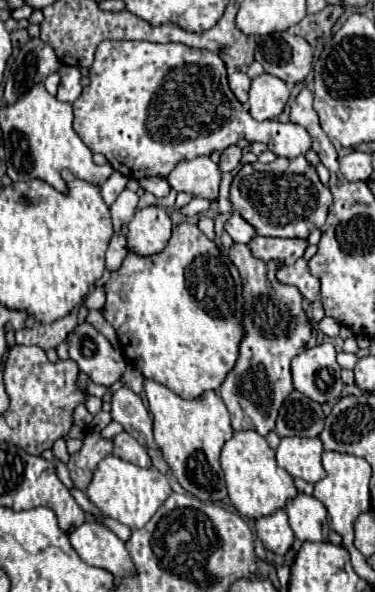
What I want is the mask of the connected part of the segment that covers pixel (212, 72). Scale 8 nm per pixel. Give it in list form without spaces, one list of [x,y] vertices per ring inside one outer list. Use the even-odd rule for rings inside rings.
[[[104,40],[96,48],[94,64],[90,66],[90,84],[82,90],[72,108],[72,128],[82,138],[82,142],[92,152],[104,154],[116,172],[136,180],[150,176],[168,178],[170,170],[174,170],[178,162],[210,156],[212,152],[224,152],[242,138],[248,142],[264,142],[276,156],[284,158],[306,154],[306,150],[312,146],[310,134],[304,126],[278,120],[254,120],[232,94],[226,80],[226,66],[218,54],[208,50],[194,50],[176,42],[156,44],[146,40]]]

